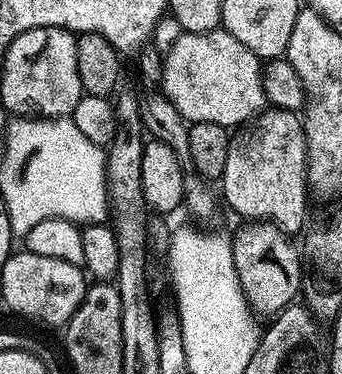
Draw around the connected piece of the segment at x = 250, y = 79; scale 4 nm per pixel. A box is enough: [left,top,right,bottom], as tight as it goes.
[161,28,267,128]

